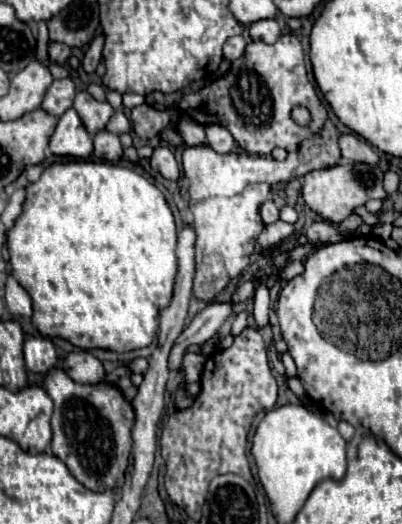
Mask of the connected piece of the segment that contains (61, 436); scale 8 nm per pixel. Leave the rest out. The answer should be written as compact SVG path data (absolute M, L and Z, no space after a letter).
M60 367L46 373L44 389L54 401L52 415L52 453L60 457L72 475L92 491L118 489L124 479L132 449L130 427L134 409L116 385L96 383L82 385L72 381Z

